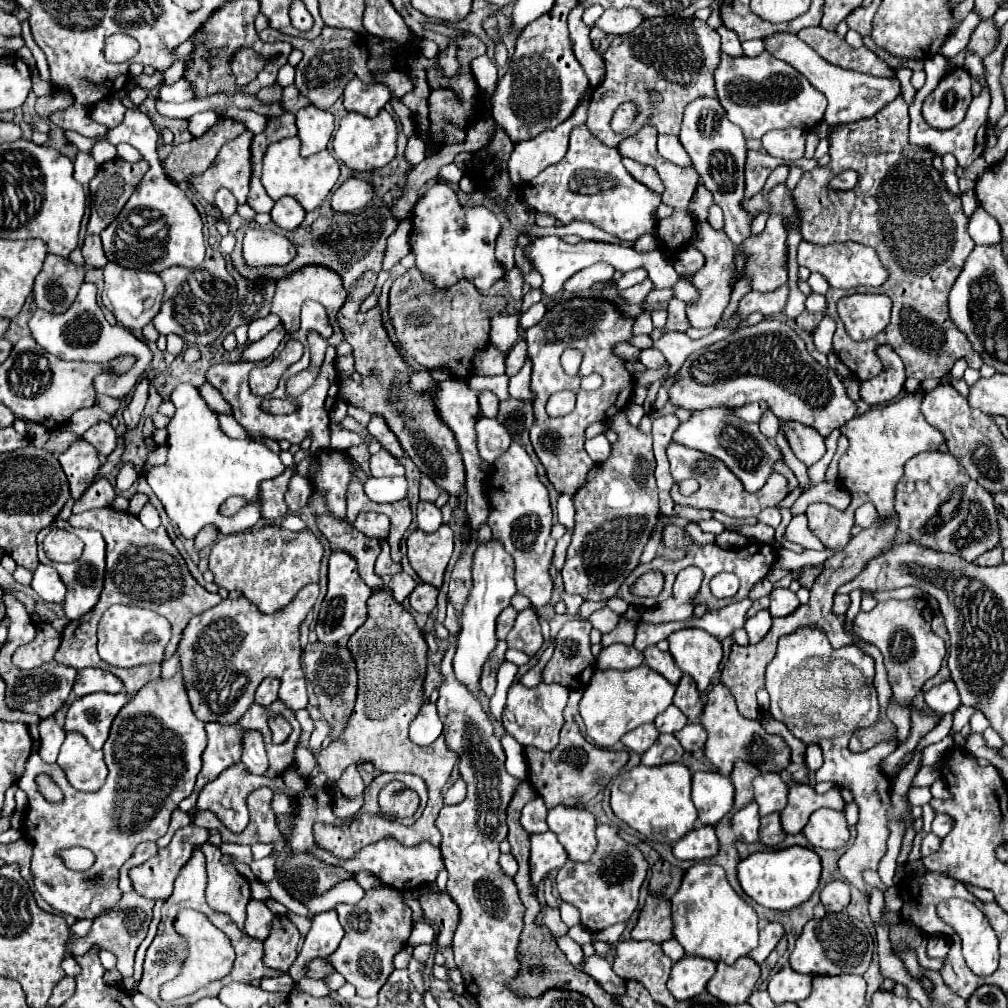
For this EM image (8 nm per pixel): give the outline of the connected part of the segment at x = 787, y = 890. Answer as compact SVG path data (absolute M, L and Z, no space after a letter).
M789 846L783 850L753 852L737 866L737 878L743 892L759 906L771 910L791 910L803 904L817 888L821 876L821 858L803 846Z

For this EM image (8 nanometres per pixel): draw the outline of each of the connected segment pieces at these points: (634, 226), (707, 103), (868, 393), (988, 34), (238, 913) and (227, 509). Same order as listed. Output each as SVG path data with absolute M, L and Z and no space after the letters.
M579 126L571 132L565 158L555 166L545 168L535 180L531 180L531 184L523 184L521 194L535 212L553 214L565 224L573 220L589 220L623 242L635 242L641 234L655 230L657 222L653 212L661 202L661 196L629 176L617 148L605 146L587 126Z
M699 98L687 104L683 124L681 124L681 134L679 140L687 154L693 158L695 170L705 182L705 188L713 194L715 204L723 210L725 218L725 234L731 238L731 242L740 250L737 252L736 270L737 277L740 277L747 254L743 249L743 240L753 236L751 234L751 214L745 212L743 208L743 190L745 190L745 158L747 158L747 148L745 148L745 136L743 130L727 120L727 112L723 112L723 106L719 104L717 98Z
M881 346L877 350L877 354L885 366L885 372L871 380L861 382L861 386L859 386L859 396L869 406L891 402L893 398L899 396L899 392L903 390L903 384L905 384L905 366L903 366L901 358L893 352L893 348Z
M985 20L983 24L979 24L979 28L975 30L975 34L971 36L969 48L977 56L983 58L983 56L987 56L995 48L997 38L999 38L999 30L993 26L993 20Z
M206 842L201 846L201 852L207 858L207 874L209 874L209 884L207 884L207 902L211 908L229 914L239 930L245 934L243 922L247 918L245 906L251 898L249 890L249 880L241 876L233 866L225 866L221 862L221 850Z
M233 496L233 498L229 498L229 500L223 504L223 508L221 508L221 514L223 514L223 516L233 516L233 514L235 514L239 508L243 508L243 506L247 506L247 504L249 504L247 500Z

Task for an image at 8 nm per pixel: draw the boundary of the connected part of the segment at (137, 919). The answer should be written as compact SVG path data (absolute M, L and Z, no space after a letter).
M127 892L121 896L119 904L115 904L115 910L111 912L103 912L103 916L95 918L91 932L85 938L77 938L71 944L71 950L75 956L85 954L93 944L101 944L105 950L113 952L117 956L117 970L121 972L123 978L129 978L133 974L133 958L135 958L135 950L141 944L141 940L147 934L147 926L153 918L153 906L155 902L149 898L139 896L137 892Z

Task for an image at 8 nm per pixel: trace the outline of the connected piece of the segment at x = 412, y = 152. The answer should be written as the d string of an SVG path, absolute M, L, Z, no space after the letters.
M416 132L408 139L407 146L404 151L406 160L412 165L417 165L426 158L426 143Z

